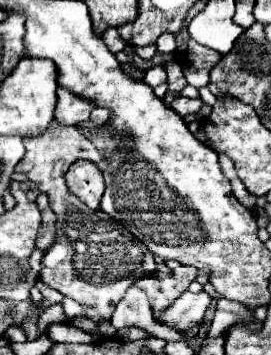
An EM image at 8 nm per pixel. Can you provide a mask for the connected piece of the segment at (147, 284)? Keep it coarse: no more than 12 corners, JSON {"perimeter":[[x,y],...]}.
{"perimeter":[[193,266],[139,278],[153,310],[171,306],[197,278]]}

